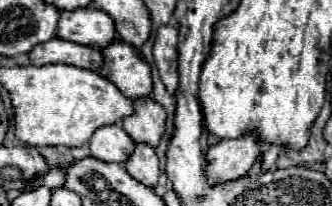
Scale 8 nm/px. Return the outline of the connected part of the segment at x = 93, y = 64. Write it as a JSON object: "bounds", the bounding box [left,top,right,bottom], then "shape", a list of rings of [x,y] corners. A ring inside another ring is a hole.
{"bounds":[29,38,103,72],"shape":[[[53,38],[49,42],[37,44],[29,52],[33,66],[45,64],[71,64],[77,68],[85,68],[91,72],[99,72],[103,66],[103,54],[97,48],[87,48],[75,42],[67,42],[61,38]]]}

